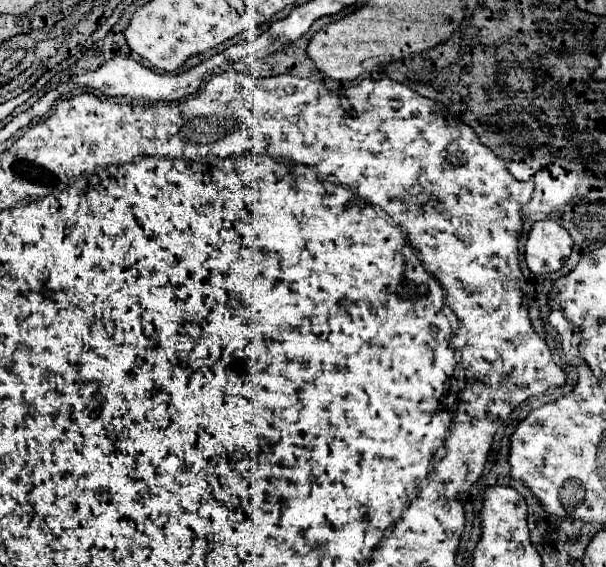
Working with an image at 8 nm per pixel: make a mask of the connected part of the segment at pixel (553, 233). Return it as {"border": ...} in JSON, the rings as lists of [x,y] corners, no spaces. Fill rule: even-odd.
{"border":[[[537,221],[525,243],[525,261],[531,273],[545,275],[559,271],[573,251],[573,239],[557,221]]]}

